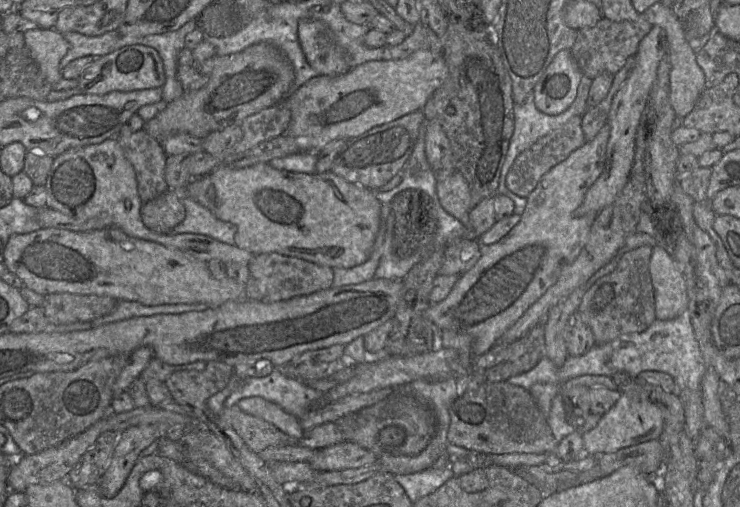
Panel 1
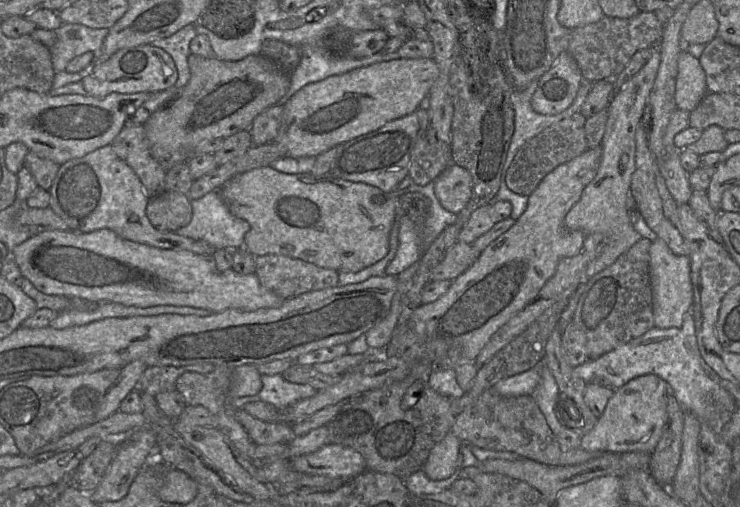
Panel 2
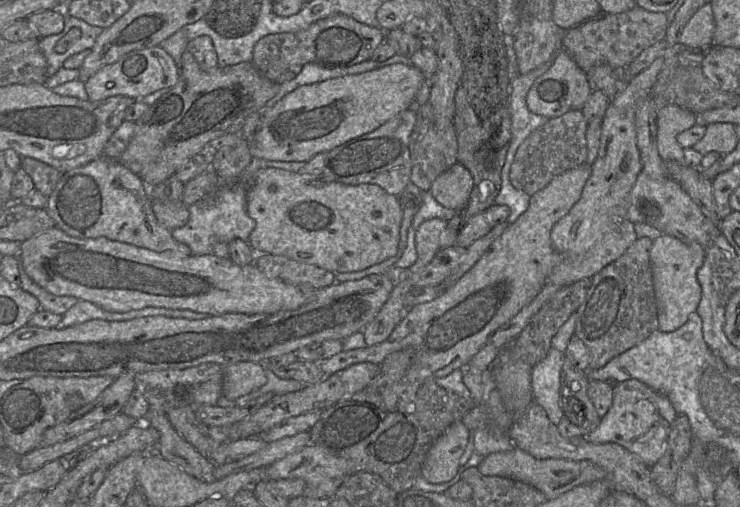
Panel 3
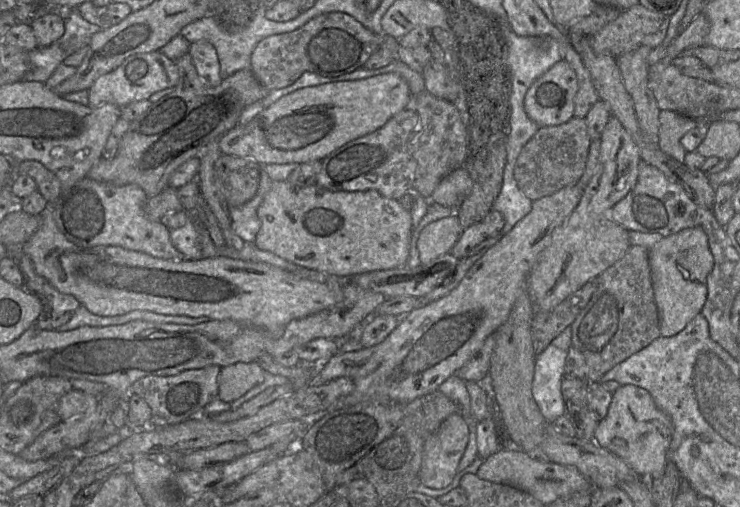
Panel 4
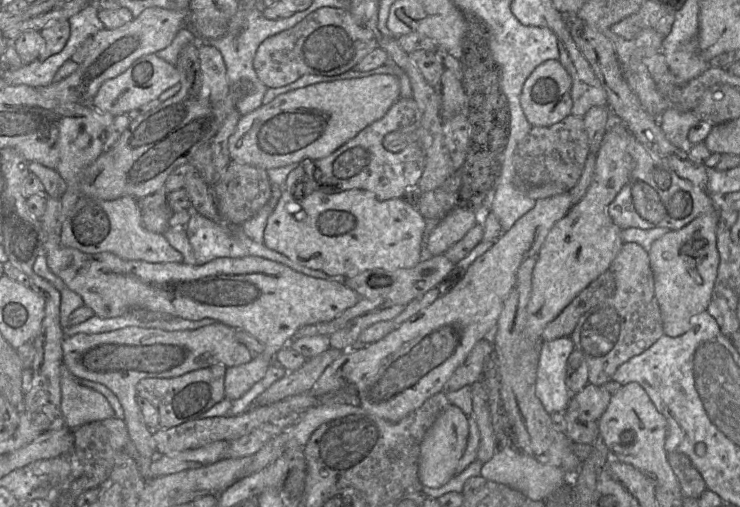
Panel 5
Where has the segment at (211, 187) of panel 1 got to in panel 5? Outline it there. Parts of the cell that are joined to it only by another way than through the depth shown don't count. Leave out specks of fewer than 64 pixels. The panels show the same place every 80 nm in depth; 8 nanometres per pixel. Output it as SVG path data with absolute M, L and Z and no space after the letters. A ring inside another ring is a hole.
M321 187L296 198L283 189L269 215L263 243L305 267L333 277L350 277L366 270L412 268L421 262L426 219L401 198L380 200L373 192L351 189L327 193Z

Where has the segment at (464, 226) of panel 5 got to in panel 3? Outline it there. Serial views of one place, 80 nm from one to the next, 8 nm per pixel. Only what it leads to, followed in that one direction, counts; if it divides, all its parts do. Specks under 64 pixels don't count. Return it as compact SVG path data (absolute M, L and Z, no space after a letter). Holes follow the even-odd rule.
M433 218L422 223L416 233L417 260L408 270L416 274L426 267L439 252L440 236L447 227L447 221Z

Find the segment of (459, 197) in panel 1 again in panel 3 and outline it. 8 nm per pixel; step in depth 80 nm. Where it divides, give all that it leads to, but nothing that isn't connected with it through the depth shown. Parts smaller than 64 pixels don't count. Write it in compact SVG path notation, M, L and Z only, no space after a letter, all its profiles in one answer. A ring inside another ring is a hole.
M456 162L433 181L429 191L442 206L458 210L469 199L473 185L470 171Z

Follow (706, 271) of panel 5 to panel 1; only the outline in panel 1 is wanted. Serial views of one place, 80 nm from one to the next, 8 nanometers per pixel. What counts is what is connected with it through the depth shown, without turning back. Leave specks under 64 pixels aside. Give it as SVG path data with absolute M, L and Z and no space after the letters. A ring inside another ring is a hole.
M660 245L652 250L649 273L656 319L672 320L686 311L688 296L684 276L674 257Z

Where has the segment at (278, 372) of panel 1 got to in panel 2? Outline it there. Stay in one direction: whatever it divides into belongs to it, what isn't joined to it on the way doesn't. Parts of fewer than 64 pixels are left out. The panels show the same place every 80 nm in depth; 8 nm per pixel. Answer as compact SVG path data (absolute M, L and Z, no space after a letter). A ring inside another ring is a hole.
M281 374L261 375L262 388L253 396L231 399L231 409L239 409L249 402L262 401L282 411L292 404L314 396L317 390L305 384L292 383Z

